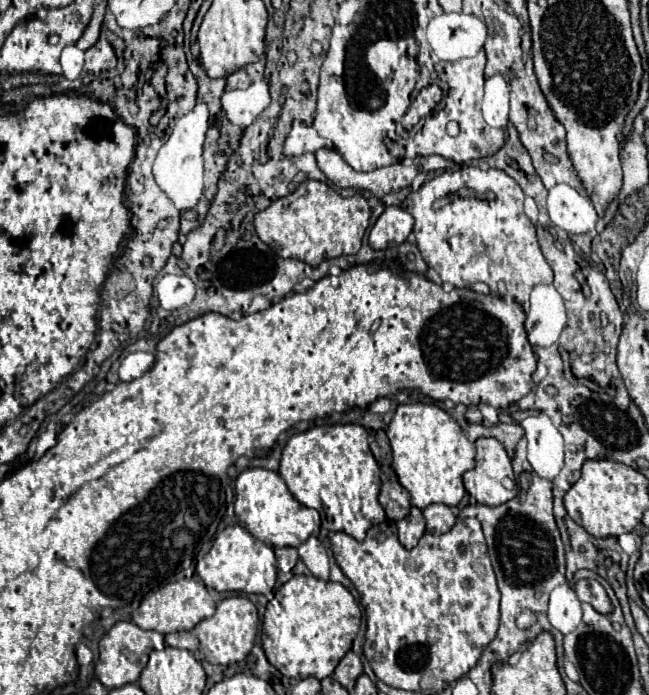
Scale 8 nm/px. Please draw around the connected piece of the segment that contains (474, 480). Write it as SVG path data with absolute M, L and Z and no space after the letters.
M496 438L476 440L476 468L464 474L466 492L484 506L500 506L518 492L510 458Z

